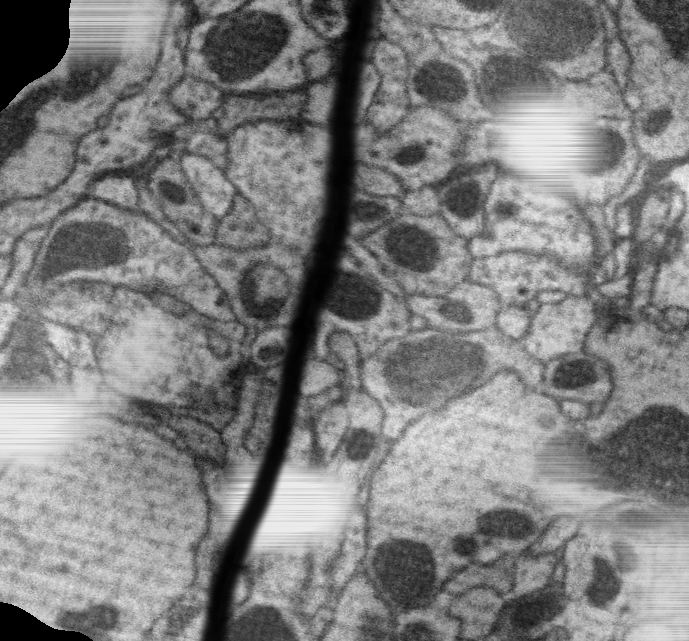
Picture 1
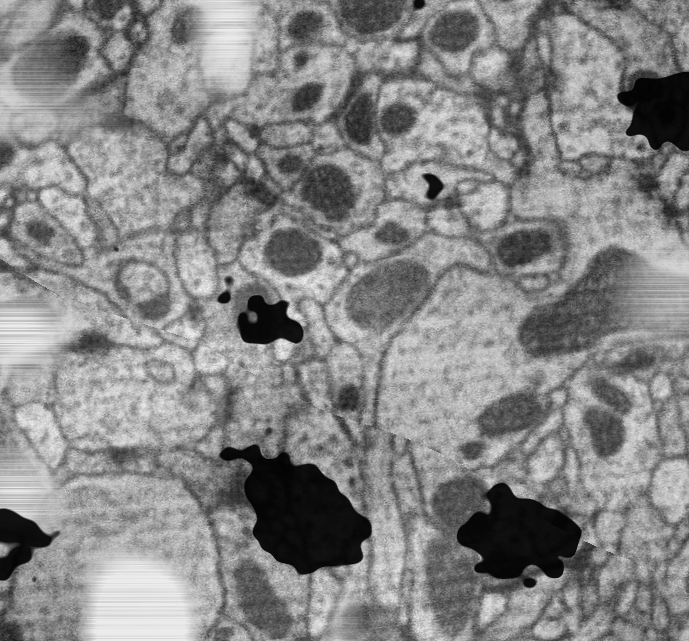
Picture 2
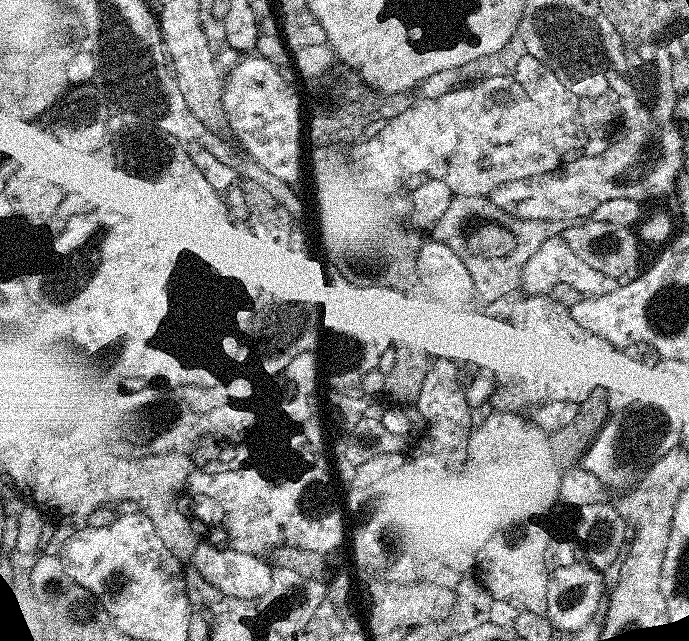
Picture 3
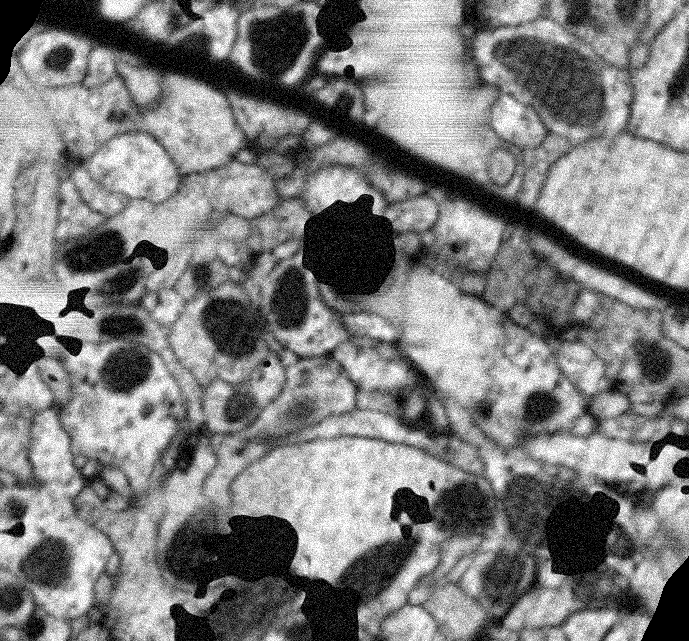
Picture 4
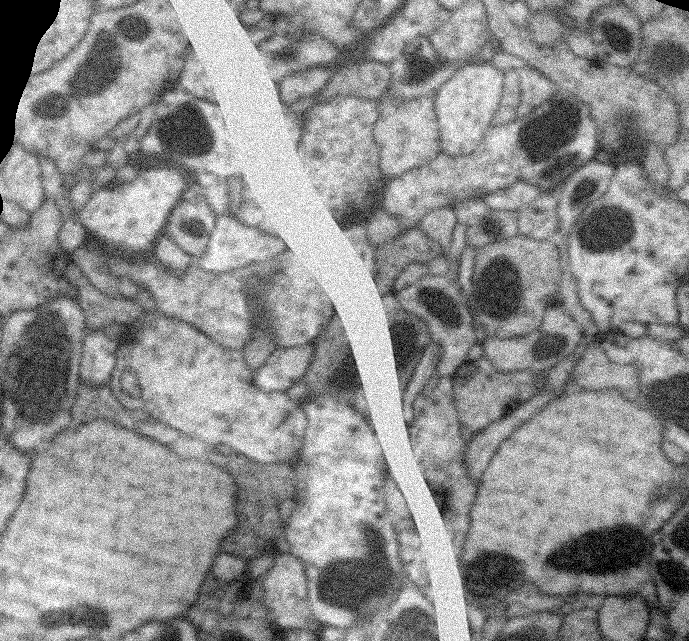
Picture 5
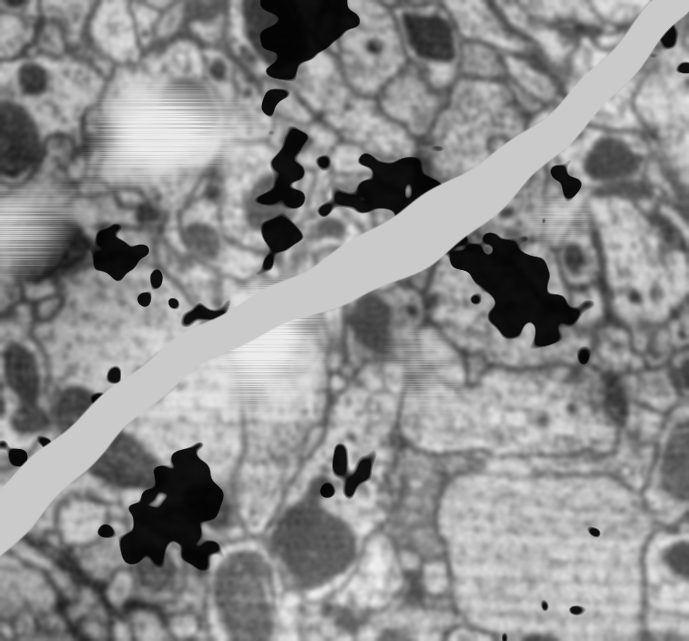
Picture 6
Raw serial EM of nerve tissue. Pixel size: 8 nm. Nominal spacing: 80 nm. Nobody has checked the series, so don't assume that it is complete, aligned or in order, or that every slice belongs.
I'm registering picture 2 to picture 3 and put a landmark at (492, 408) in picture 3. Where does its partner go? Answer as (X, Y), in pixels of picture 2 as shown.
(165, 150)

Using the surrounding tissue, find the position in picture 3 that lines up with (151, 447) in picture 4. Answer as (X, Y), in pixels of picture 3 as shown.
(240, 477)

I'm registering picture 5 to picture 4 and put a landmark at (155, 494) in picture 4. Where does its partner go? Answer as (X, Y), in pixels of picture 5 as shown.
(665, 342)

